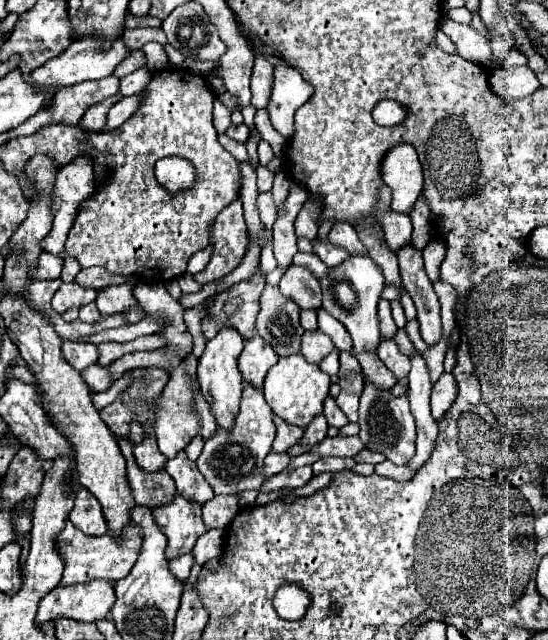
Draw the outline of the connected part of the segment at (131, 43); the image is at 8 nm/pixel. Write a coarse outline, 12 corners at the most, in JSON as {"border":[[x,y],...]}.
{"border":[[126,28],[122,40],[130,50],[151,41],[168,43],[162,28]]}

